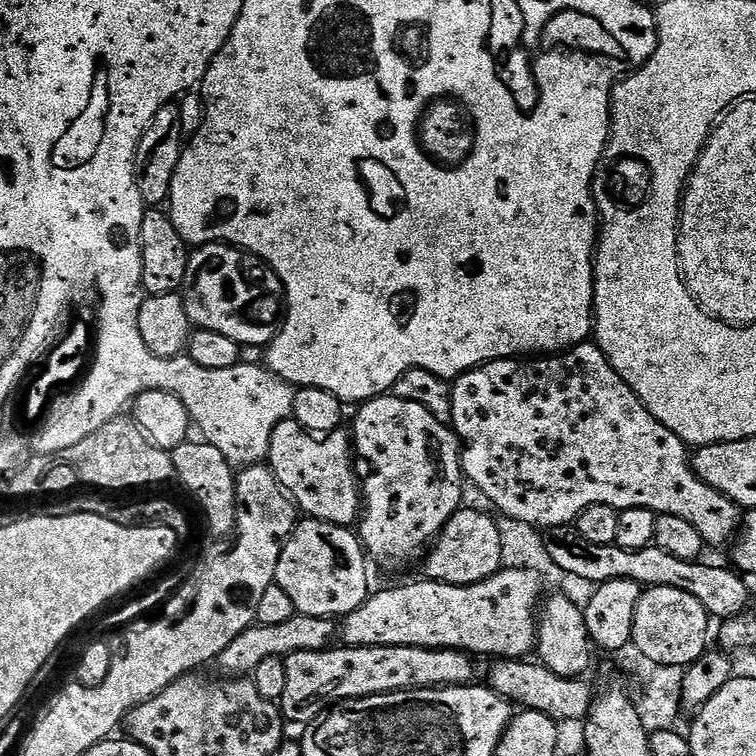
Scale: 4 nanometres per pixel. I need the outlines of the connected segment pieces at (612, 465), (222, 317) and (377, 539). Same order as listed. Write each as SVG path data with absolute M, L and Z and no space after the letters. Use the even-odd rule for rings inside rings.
M585 342L576 348L569 348L568 351L559 354L548 354L543 358L513 358L511 360L491 360L489 364L481 364L479 368L471 368L468 372L463 372L456 377L451 385L452 395L452 421L451 427L454 429L454 436L464 440L464 453L458 459L459 467L463 475L468 475L467 483L471 487L478 489L485 498L488 499L492 508L496 507L501 517L517 519L518 522L528 523L530 526L547 530L549 528L566 528L575 525L578 514L586 510L586 506L614 506L621 510L625 508L645 508L661 516L677 516L686 518L694 530L704 539L705 545L712 544L727 545L735 537L742 524L741 509L736 507L730 498L718 494L714 486L706 486L694 474L692 461L690 459L689 445L678 438L650 410L646 410L644 403L630 390L630 386L621 378L610 366L608 359L602 354L599 346L592 342Z
M210 244L197 247L189 255L182 289L182 299L189 321L196 328L226 334L226 338L230 338L241 346L271 344L277 333L272 328L274 316L248 316L246 312L250 304L254 310L268 306L270 300L264 300L262 294L266 296L278 294L278 292L272 292L272 288L276 288L278 284L271 273L258 268L260 266L255 261L248 260L247 257L240 256L240 253L228 251L226 248L214 248ZM256 280L260 280L260 284ZM256 302L262 302L262 304L256 304Z
M393 394L366 400L355 412L350 439L354 449L354 467L362 485L362 519L358 524L360 542L364 545L365 553L382 567L404 568L425 555L426 549L439 536L449 518L462 507L466 488L458 475L457 465L453 461L452 465L448 460L436 461L436 452L432 449L435 444L446 443L448 436L450 440L450 432L426 406Z

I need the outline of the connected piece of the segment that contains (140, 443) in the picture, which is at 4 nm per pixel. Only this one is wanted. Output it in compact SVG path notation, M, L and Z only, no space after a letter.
M117 418L106 422L102 430L94 430L90 438L69 444L68 464L76 464L76 472L84 476L93 489L148 488L151 484L164 484L175 477L171 452L163 452L146 438L144 431L131 418Z

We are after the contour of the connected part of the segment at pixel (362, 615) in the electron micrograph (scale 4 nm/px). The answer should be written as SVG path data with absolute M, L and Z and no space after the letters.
M501 567L490 578L477 584L440 584L437 580L420 578L417 584L404 584L401 588L373 591L358 610L343 617L338 636L345 648L456 648L473 657L519 660L527 657L536 647L538 609L542 604L539 575L526 569Z

